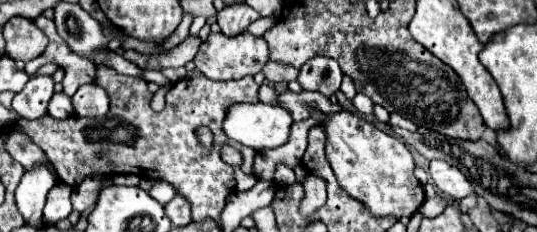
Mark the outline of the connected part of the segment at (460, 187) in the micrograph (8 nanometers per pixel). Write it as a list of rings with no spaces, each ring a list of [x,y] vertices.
[[[431,161],[429,173],[437,189],[455,201],[467,197],[473,191],[469,181],[465,181],[465,175],[459,169],[453,169],[453,165],[447,165],[445,161]]]

